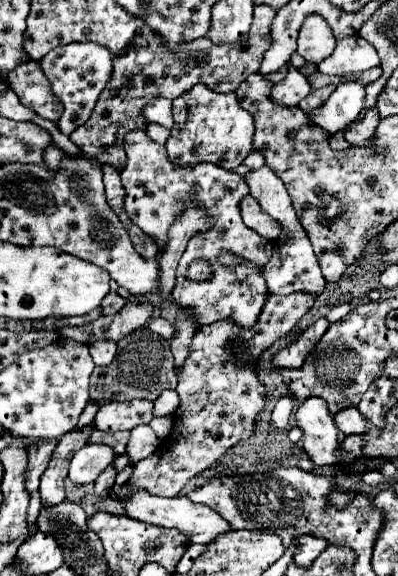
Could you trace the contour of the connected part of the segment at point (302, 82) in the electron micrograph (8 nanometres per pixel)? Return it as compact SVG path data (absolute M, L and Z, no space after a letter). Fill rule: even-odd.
M289 67L289 73L283 81L275 83L271 89L271 99L281 107L297 107L297 103L311 93L307 77L301 75L295 67Z

